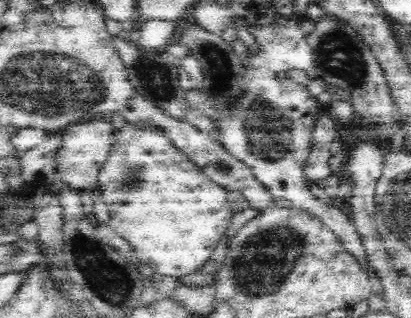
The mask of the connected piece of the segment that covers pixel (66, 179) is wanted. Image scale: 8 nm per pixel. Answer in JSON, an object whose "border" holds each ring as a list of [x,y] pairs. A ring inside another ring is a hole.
{"border":[[[94,118],[82,123],[68,126],[61,131],[62,146],[56,157],[56,170],[53,178],[53,186],[70,186],[72,188],[87,190],[91,194],[93,186],[97,183],[97,176],[105,163],[109,152],[113,147],[113,126],[109,118]]]}

